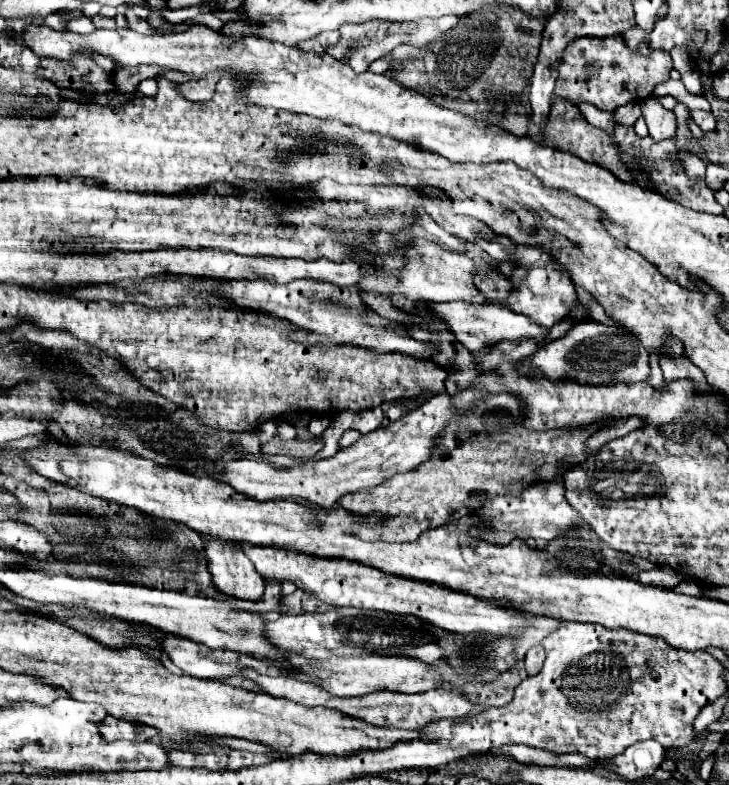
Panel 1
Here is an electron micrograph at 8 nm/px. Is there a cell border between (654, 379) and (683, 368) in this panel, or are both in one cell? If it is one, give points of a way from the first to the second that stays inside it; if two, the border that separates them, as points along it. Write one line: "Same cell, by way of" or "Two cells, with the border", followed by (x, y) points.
Two cells, with the border (659, 355), (659, 366), (661, 366), (661, 370), (663, 370), (663, 376), (665, 376), (665, 383)

